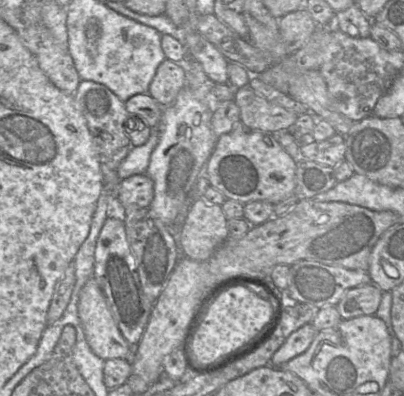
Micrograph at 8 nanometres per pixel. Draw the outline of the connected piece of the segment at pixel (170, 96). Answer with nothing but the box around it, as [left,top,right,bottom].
[148,59,185,107]

